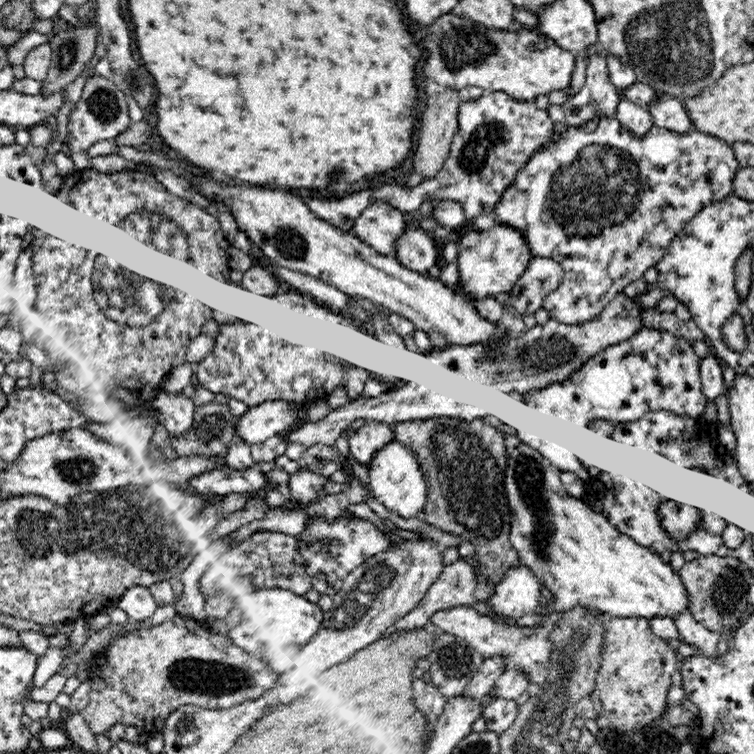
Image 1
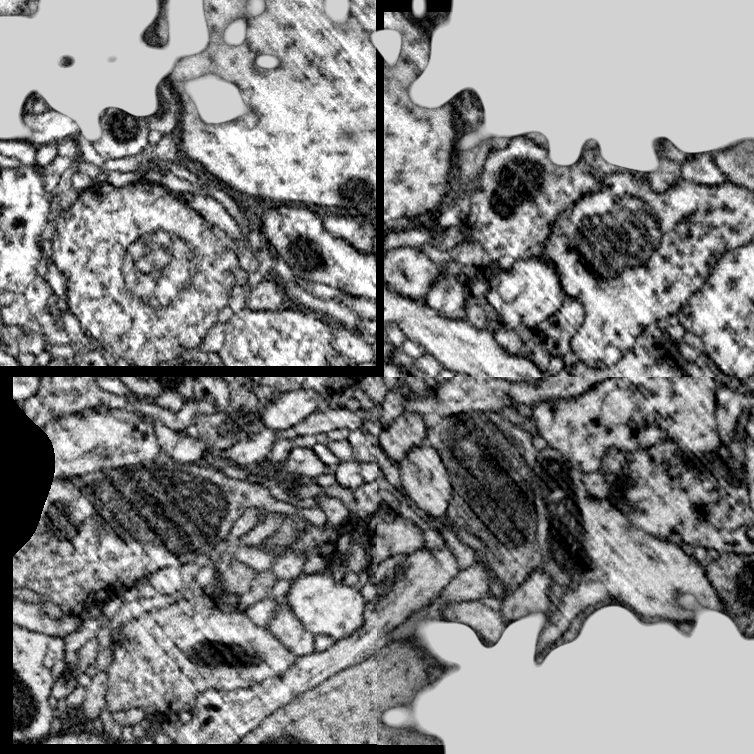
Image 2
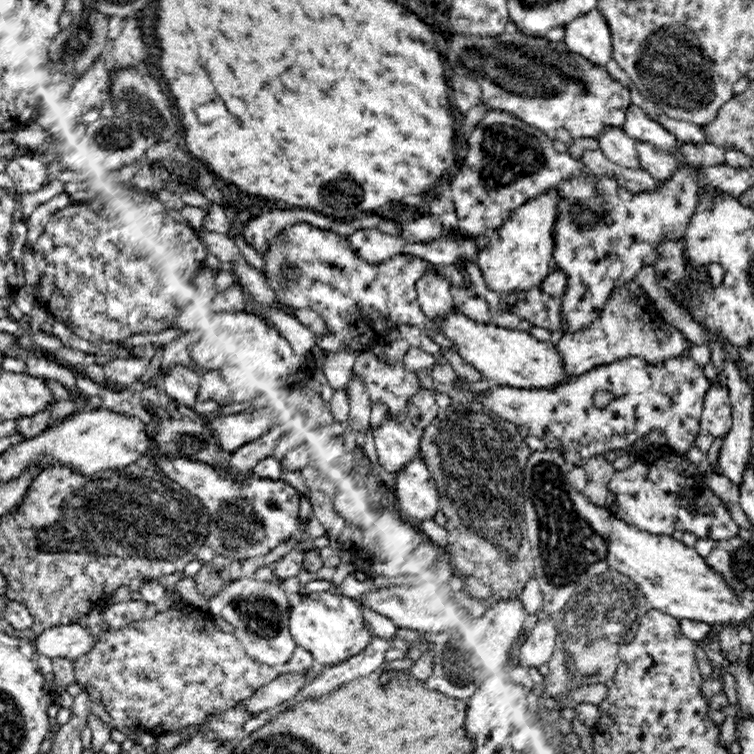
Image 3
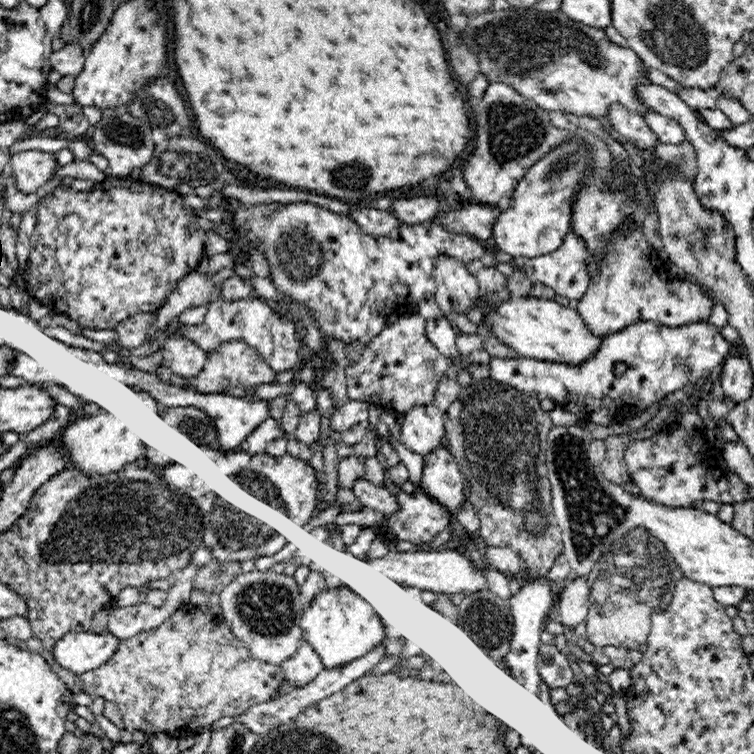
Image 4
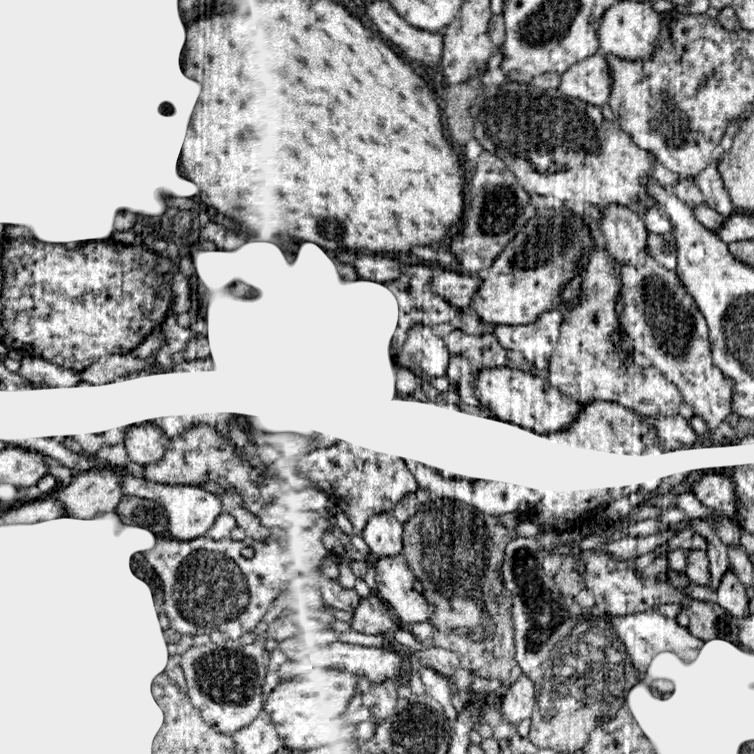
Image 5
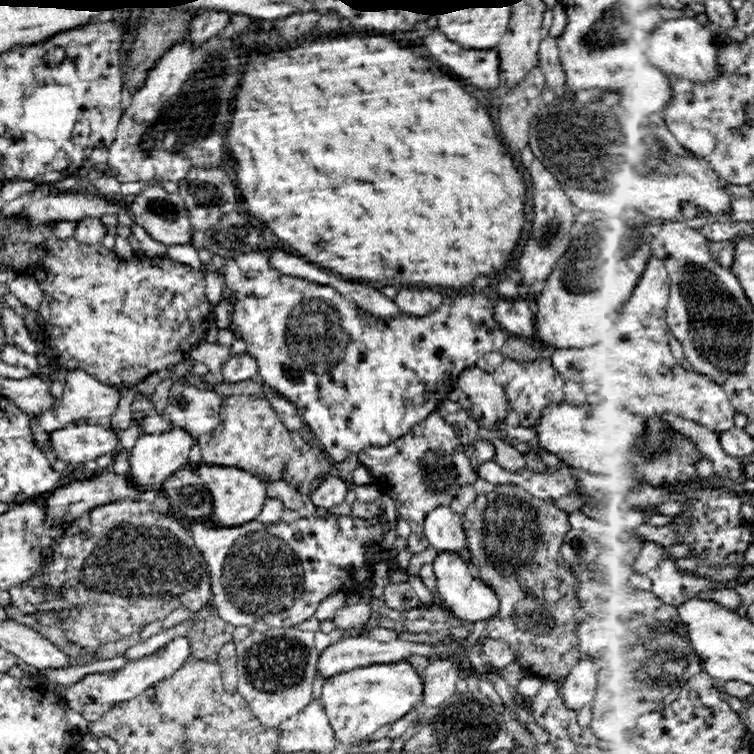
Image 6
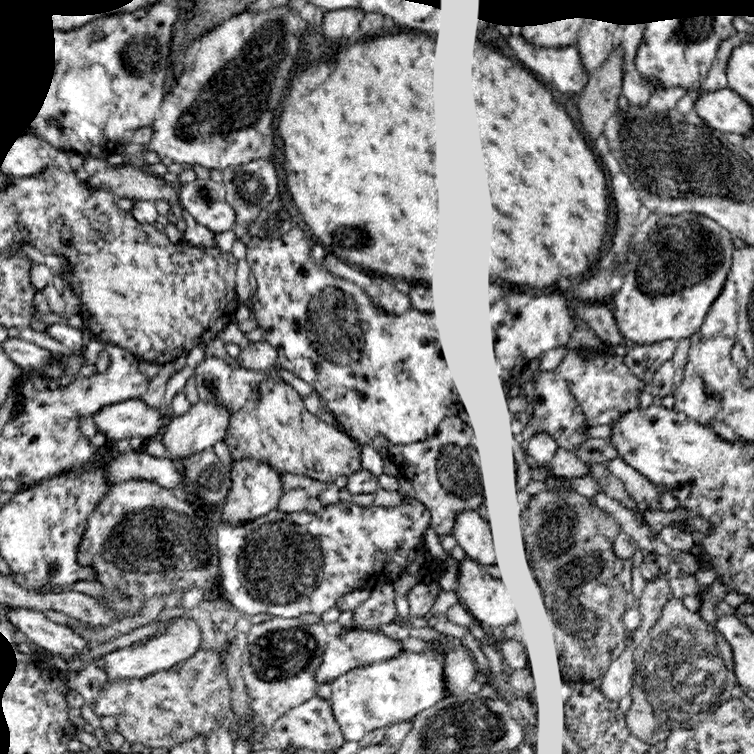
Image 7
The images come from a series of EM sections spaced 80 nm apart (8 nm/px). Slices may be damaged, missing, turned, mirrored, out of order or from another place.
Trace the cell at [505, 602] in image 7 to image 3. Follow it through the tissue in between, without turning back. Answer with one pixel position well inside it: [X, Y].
[416, 492]

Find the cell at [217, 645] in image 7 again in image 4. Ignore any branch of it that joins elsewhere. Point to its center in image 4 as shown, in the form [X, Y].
[213, 577]

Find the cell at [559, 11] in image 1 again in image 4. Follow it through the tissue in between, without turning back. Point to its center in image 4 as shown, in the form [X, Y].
[587, 3]

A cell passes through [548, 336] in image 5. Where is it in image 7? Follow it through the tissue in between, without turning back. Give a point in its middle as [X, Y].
[643, 361]

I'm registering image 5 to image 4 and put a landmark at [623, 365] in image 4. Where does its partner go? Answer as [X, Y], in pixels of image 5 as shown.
[586, 436]

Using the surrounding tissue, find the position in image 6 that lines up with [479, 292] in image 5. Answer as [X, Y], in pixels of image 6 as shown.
[529, 317]

